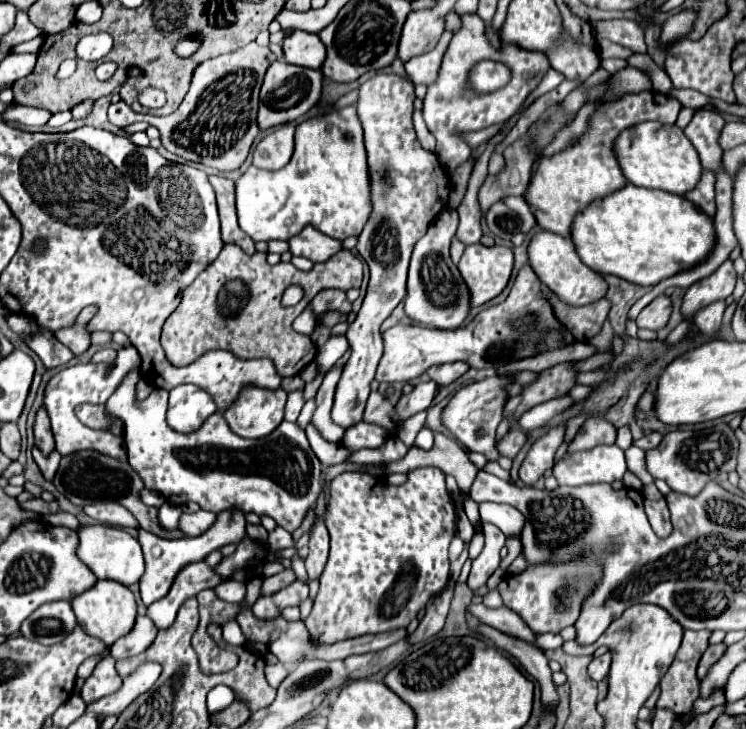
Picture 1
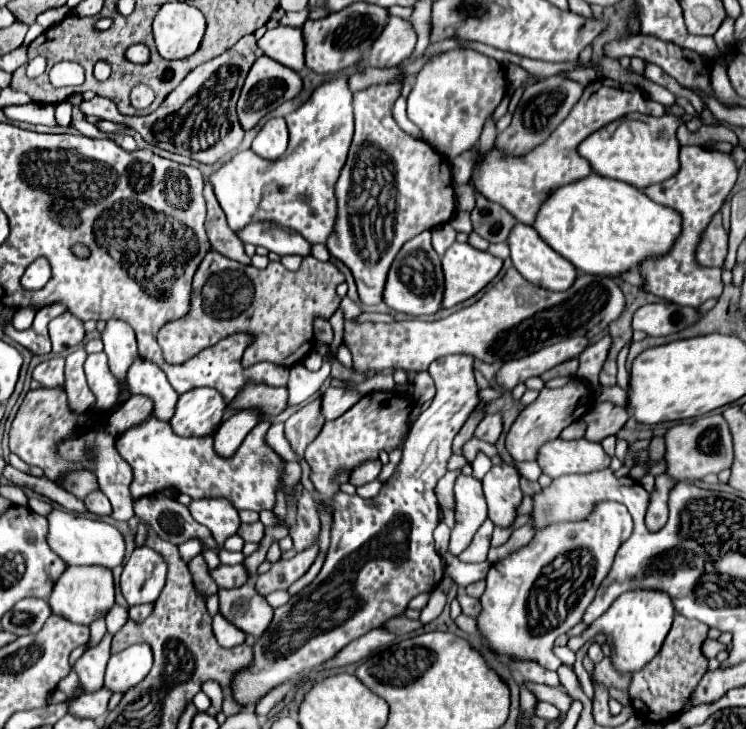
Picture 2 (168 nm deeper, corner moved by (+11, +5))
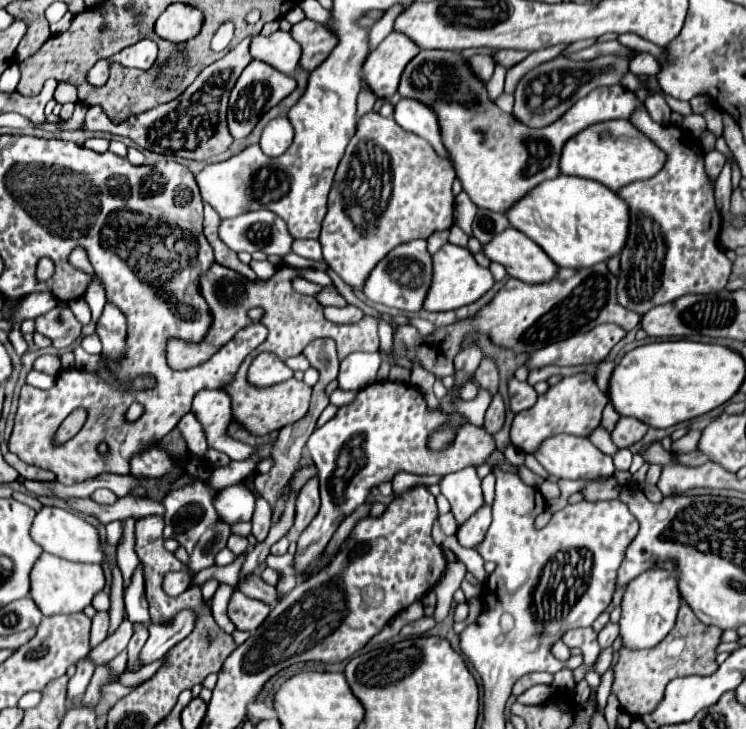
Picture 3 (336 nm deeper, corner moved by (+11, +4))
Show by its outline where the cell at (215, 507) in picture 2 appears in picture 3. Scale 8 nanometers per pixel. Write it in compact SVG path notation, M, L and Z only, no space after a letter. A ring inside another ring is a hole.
M244 483L222 489L214 499L216 511L228 525L234 525L238 521L250 521L254 513L254 503L256 493Z

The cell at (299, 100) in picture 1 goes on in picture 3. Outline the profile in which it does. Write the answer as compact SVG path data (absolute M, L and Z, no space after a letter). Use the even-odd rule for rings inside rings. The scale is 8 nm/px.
M250 61L248 67L238 77L238 81L230 93L230 101L228 101L228 131L232 133L232 137L244 139L246 135L250 135L250 131L256 127L258 119L266 111L270 111L274 105L278 105L284 97L288 97L294 91L294 87L296 87L296 81L290 75L276 71L268 63Z

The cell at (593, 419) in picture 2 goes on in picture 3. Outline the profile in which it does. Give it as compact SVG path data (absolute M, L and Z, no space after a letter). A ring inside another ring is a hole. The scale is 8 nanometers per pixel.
M620 417L616 429L612 431L612 439L618 447L632 447L634 443L642 441L642 437L646 435L650 427L644 425L642 421L638 419L632 419L632 417Z

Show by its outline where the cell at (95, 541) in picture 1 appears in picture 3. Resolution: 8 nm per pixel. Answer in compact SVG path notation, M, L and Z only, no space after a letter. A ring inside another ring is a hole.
M42 507L34 521L32 521L32 529L30 529L30 537L46 551L52 553L56 557L68 559L68 561L78 561L78 563L102 563L102 543L98 539L98 531L86 523L82 517L78 517L76 513L68 511L68 509L60 509L60 507Z

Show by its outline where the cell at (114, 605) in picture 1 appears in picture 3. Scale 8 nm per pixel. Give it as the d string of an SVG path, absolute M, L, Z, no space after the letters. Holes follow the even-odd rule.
M42 553L38 557L32 573L30 573L30 597L36 601L42 615L70 615L82 611L86 605L92 603L92 597L104 589L104 571L100 565L84 565L84 563L72 563L64 561L56 555Z

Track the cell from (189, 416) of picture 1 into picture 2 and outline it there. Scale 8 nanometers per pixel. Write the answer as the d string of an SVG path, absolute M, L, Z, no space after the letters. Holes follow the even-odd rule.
M192 388L178 396L174 416L170 418L170 426L178 436L206 436L218 424L218 414L226 408L224 398L214 388Z

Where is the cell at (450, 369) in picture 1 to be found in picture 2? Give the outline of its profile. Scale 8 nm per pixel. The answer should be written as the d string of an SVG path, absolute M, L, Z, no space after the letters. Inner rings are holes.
M454 354L454 356L444 356L428 366L428 374L436 384L436 396L432 404L412 424L408 440L404 444L402 460L396 466L394 474L384 482L376 498L366 500L360 498L358 494L350 496L344 492L332 496L330 502L332 542L326 552L324 566L312 584L308 584L302 592L292 596L288 604L274 610L274 620L268 632L264 632L264 636L258 638L254 644L252 668L238 674L236 680L232 682L234 698L240 704L256 704L258 698L262 698L274 686L330 660L352 640L378 628L386 620L404 614L408 602L414 596L422 592L432 592L438 586L438 582L444 578L444 564L440 554L434 550L434 538L432 538L432 532L440 522L440 506L434 488L436 482L446 474L446 462L452 456L452 440L456 432L462 428L462 424L468 420L468 416L478 404L478 388L476 388L472 364L474 364L472 356Z

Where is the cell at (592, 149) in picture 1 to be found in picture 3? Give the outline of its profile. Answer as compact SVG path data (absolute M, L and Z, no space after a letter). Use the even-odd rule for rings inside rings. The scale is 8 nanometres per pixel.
M420 51L404 69L398 93L400 97L416 99L432 107L438 117L442 143L452 159L462 189L476 207L498 213L510 209L538 183L560 175L558 161L568 137L600 121L628 119L640 105L632 91L620 89L618 85L598 87L574 103L552 125L532 129L516 121L512 113L500 111L498 105L490 101L486 83L476 79L468 59L464 59L458 51Z

